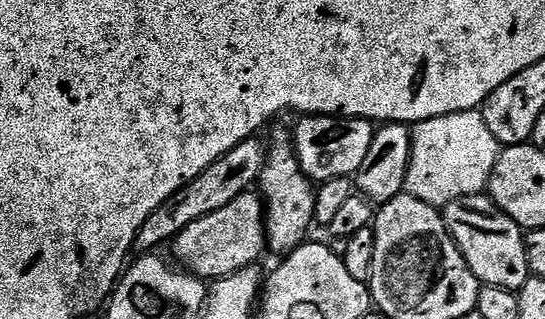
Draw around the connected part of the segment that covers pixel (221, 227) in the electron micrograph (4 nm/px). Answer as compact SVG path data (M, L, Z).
M254 190L241 193L241 197L229 201L225 209L217 209L217 213L201 217L201 221L193 221L193 225L185 225L183 232L174 239L174 247L174 262L204 281L223 279L246 267L256 266L263 251L268 250L264 200Z

